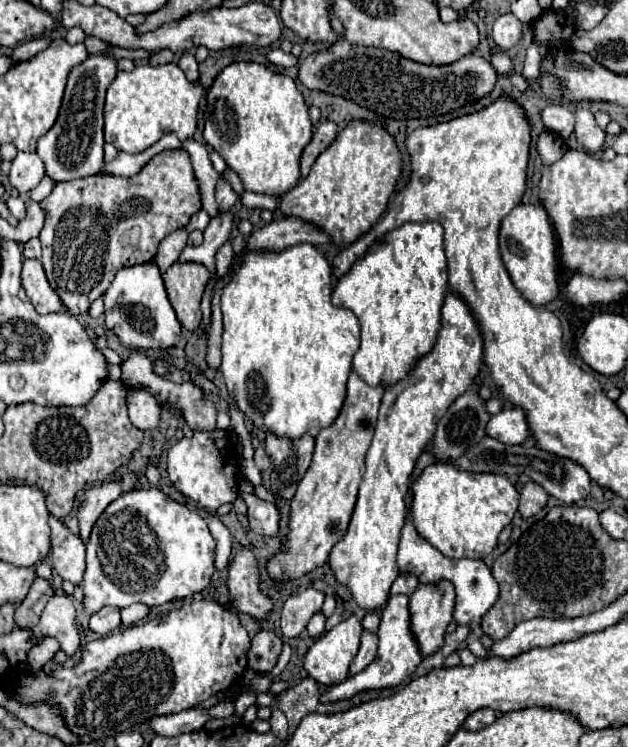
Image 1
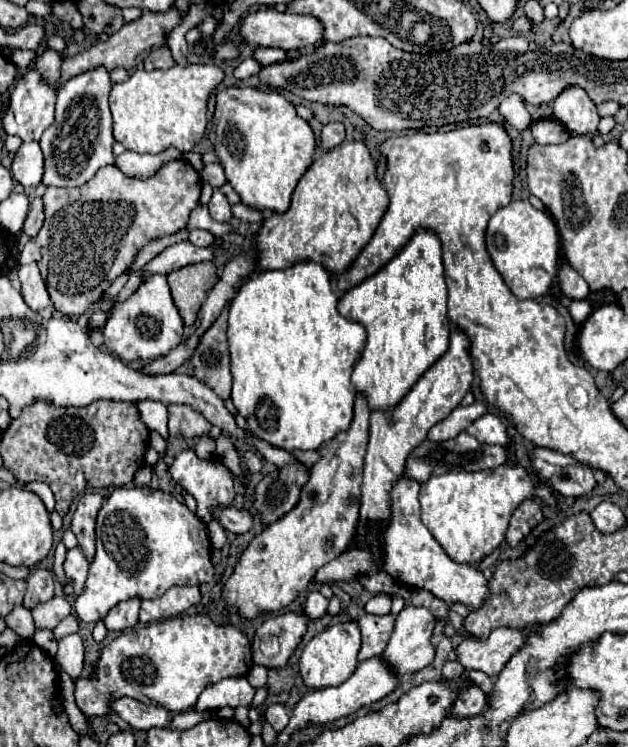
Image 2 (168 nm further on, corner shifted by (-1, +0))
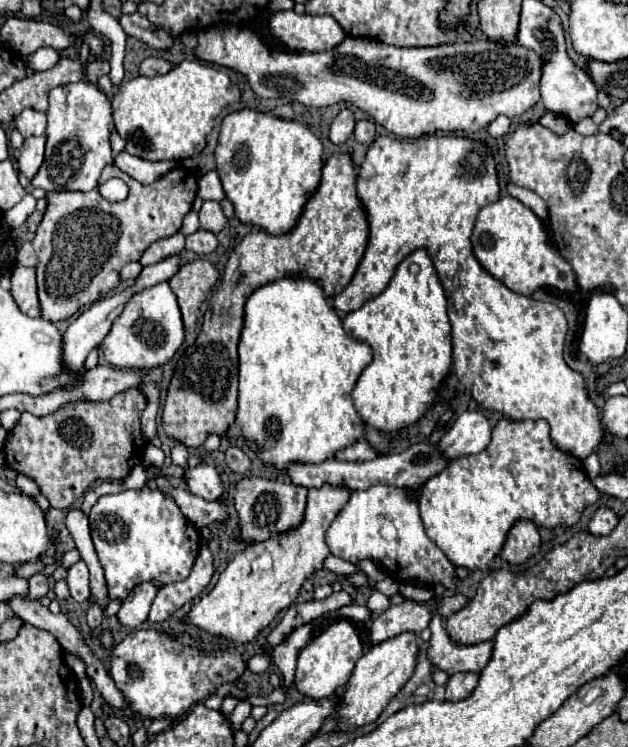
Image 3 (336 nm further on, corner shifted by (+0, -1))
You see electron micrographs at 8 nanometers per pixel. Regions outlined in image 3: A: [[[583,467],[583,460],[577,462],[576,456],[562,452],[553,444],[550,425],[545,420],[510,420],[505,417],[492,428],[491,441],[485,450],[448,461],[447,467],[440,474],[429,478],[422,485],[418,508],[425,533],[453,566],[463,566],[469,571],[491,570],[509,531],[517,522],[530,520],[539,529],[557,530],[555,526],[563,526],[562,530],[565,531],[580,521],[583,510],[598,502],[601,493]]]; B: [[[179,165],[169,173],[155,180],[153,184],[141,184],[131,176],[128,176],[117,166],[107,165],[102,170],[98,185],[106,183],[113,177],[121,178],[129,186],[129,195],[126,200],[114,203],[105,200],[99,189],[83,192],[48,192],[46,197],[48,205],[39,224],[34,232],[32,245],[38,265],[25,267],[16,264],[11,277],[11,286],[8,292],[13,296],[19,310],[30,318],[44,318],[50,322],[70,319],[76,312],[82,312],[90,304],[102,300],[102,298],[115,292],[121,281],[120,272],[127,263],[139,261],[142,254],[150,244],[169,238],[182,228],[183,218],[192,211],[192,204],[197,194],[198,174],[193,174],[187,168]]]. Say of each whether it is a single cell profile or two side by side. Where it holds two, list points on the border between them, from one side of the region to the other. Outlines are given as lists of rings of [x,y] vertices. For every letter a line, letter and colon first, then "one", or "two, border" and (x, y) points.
A: one
B: two, border (36, 267), (35, 282), (40, 316)

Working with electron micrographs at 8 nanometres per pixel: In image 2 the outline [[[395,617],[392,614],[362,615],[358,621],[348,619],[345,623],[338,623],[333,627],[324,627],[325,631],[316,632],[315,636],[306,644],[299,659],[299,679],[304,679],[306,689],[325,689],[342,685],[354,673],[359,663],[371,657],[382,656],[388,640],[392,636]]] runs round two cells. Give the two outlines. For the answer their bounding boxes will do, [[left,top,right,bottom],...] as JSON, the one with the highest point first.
[[357,614,395,663],[299,619,361,689]]

